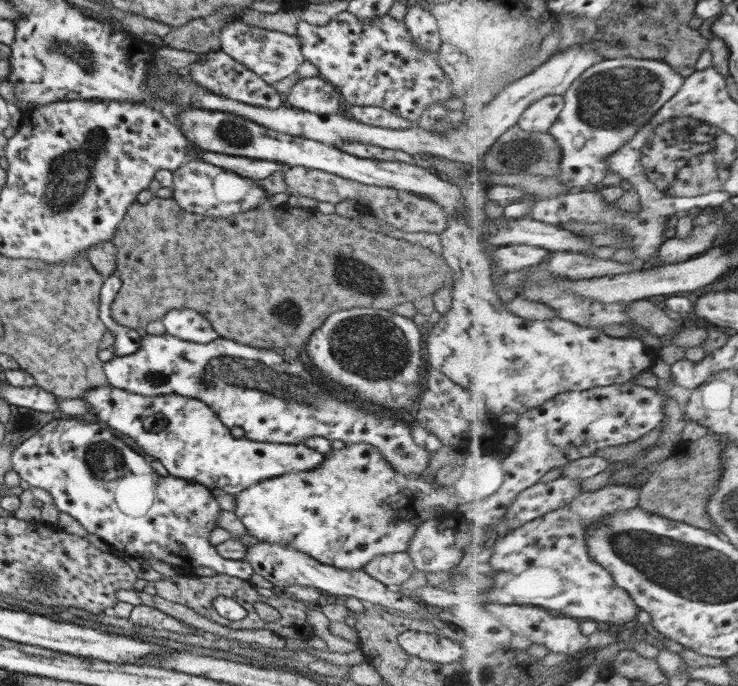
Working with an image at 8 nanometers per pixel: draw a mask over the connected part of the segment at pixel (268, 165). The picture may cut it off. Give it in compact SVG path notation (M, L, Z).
M202 151L199 154L199 158L208 164L213 164L228 172L233 172L255 181L268 178L274 172L285 171L288 168L286 164L278 161L246 158L238 155L232 156L212 151Z

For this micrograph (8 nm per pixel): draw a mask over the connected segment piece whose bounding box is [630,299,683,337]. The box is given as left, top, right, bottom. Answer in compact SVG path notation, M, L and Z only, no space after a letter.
M648 299L635 301L631 310L632 321L636 321L638 325L644 326L644 329L648 329L652 333L662 334L665 332L671 337L683 329L675 324L675 320L670 318L668 312L664 312L661 307Z

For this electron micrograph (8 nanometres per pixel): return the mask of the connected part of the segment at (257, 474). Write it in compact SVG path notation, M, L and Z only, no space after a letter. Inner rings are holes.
M108 385L87 390L81 398L88 402L91 413L98 416L102 423L106 422L109 428L134 438L134 442L142 448L142 452L159 460L174 478L203 484L211 490L219 488L235 495L253 484L282 476L286 472L296 473L318 468L325 459L324 455L306 447L304 443L274 444L248 440L245 437L240 439L233 437L230 429L222 424L218 415L205 402L187 396L177 394L142 396Z

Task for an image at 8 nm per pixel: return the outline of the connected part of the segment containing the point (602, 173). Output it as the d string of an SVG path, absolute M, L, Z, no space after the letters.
M602 60L589 68L568 89L566 106L550 131L563 148L560 180L575 190L604 182L611 172L609 158L635 140L640 128L683 90L686 80L679 70L660 60Z

